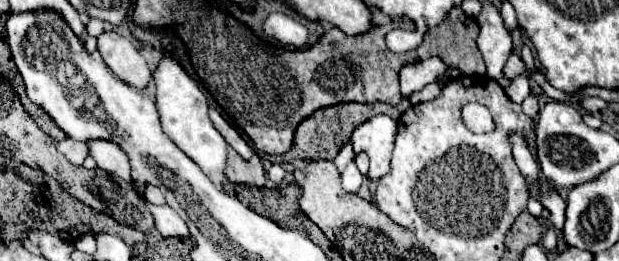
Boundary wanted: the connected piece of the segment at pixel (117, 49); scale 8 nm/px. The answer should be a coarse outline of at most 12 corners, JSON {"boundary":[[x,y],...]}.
{"boundary":[[117,32],[99,36],[99,52],[115,76],[147,88],[143,56]]}

